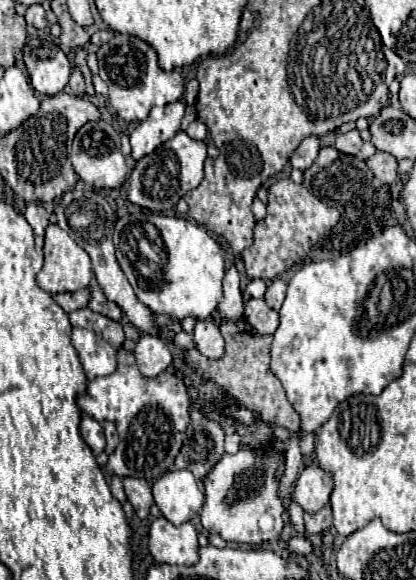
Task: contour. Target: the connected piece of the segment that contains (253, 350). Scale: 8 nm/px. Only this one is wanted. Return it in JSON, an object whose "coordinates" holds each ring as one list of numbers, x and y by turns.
{"coordinates":[[235,321,235,323,221,323,221,333,225,337,225,353,217,361,207,361,207,367,199,367,203,371,201,375,215,381,217,385,225,387,231,397,235,397,245,407,257,411,263,421,285,427,289,431,299,429,299,413,293,409,293,405,285,397,285,389,281,381,269,371,269,349,271,349,271,335,251,335,247,321]]}

